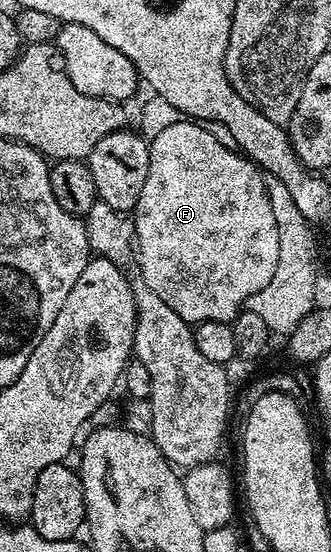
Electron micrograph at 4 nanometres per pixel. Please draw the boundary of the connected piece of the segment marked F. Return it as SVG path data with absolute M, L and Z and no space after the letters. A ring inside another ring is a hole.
M181 121L167 126L162 133L150 139L148 148L150 173L146 173L146 185L142 185L142 197L138 197L138 205L134 212L136 224L134 247L138 252L138 267L140 263L139 278L143 279L147 287L154 289L154 293L158 293L158 297L162 297L162 301L166 301L166 305L170 305L170 309L174 309L174 313L178 313L178 317L185 319L189 325L206 321L219 323L232 321L239 315L248 298L269 285L270 279L274 276L274 269L278 266L278 230L274 223L270 197L260 176L261 169L239 150L222 145L204 125L196 121Z

